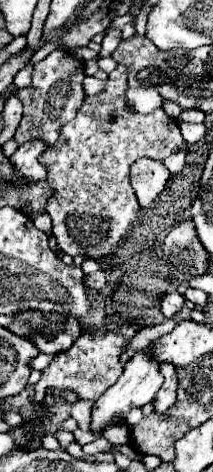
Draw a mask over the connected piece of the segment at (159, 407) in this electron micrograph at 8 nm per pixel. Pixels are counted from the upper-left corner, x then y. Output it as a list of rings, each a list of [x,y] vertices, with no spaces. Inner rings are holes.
[[[170,363],[168,365],[162,365],[160,367],[160,373],[164,375],[164,383],[162,383],[162,387],[160,387],[160,391],[156,393],[156,397],[154,397],[154,411],[156,413],[166,413],[172,405],[174,405],[174,401],[176,401],[176,387],[178,387],[178,377],[176,377],[176,371],[174,371],[176,367],[170,367]]]

